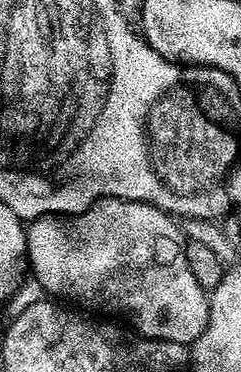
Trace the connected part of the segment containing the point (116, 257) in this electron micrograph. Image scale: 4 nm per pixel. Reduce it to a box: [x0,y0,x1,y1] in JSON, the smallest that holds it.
[26,199,209,345]

